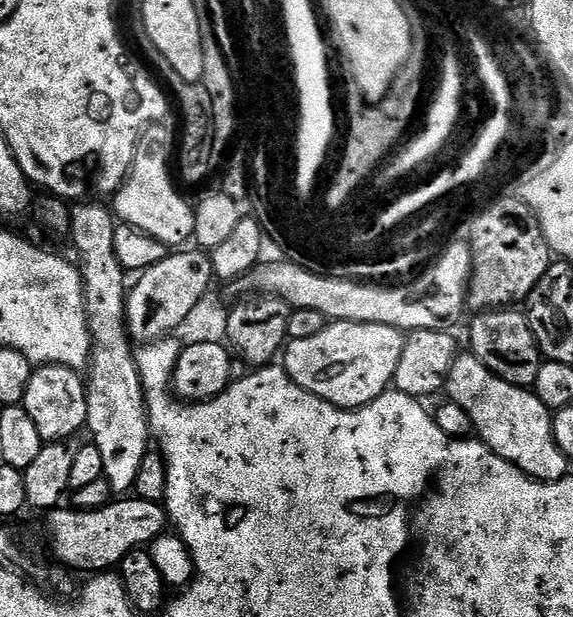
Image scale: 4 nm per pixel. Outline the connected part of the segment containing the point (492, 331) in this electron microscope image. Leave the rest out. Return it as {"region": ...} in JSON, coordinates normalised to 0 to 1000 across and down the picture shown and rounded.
{"region":[[[890,498],[887,501],[848,501],[834,506],[827,514],[832,515],[818,527],[820,561],[817,559],[825,577],[834,579],[864,608],[871,608],[871,614],[878,614],[894,624],[904,624],[908,630],[928,627],[935,611],[941,609],[941,595],[948,580],[944,566],[937,561],[934,543],[923,528],[921,512],[908,499]]]}

